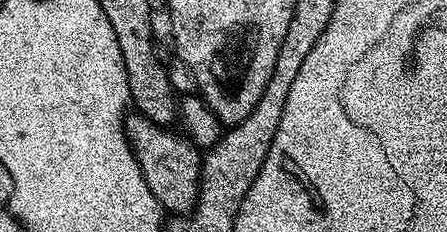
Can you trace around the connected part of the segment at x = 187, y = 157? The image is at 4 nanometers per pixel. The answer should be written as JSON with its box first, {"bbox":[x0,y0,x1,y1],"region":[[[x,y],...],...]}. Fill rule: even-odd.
{"bbox":[126,114,201,214],"region":[[[140,114],[126,117],[127,141],[135,151],[137,162],[141,166],[141,174],[145,174],[145,182],[149,190],[157,198],[167,214],[186,214],[195,207],[199,200],[199,174],[201,171],[201,152],[192,144],[186,135],[171,132],[170,127],[155,124]]]}

